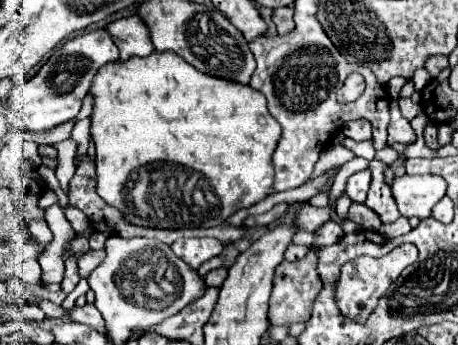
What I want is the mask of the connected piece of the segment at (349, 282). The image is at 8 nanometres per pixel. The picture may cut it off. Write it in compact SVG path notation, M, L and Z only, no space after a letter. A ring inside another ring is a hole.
M405 243L397 249L393 249L389 255L373 259L373 257L357 257L355 261L349 261L341 267L339 279L335 281L335 301L339 311L353 319L353 321L367 321L367 317L371 315L371 311L375 309L379 297L389 289L389 285L393 283L393 279L399 277L399 273L412 265L418 259L418 249L411 243Z

